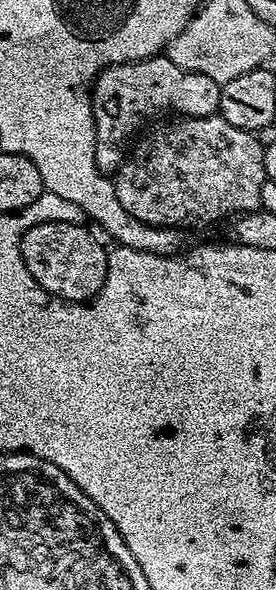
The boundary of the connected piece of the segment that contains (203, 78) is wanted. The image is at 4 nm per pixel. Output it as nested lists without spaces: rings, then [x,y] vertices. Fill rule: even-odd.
[[[165,55],[111,65],[95,78],[91,87],[91,110],[95,120],[95,166],[104,175],[119,172],[117,163],[125,160],[123,144],[142,121],[162,113],[184,117],[213,117],[219,111],[220,82],[200,73],[188,73]]]

